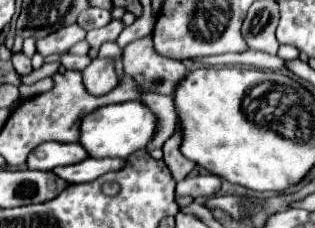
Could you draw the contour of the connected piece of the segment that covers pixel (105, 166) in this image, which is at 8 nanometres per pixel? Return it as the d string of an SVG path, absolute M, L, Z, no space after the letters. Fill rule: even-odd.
M102 158L102 160L82 160L78 164L70 164L70 166L60 166L54 168L52 172L66 180L68 184L80 184L80 182L92 182L98 176L110 172L110 170L120 170L124 166L124 160L116 160L116 158Z

